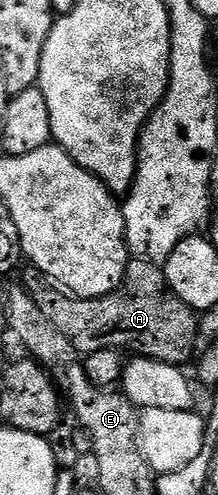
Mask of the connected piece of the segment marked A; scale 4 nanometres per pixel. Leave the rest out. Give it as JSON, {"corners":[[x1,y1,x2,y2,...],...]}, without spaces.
{"corners":[[132,257,128,261,123,283,113,292,100,298,76,298,74,294,64,290,58,282,47,278,45,272,41,272,36,266,28,265,26,269,21,278,21,285,29,292,29,296,33,296,37,308,41,308,41,313,52,322,53,328,57,328,57,332,61,332,61,336,65,336,65,340,69,340,69,344,73,344,73,348,81,356,102,350,120,352,132,350,130,352,132,355,152,358,170,366,182,367,183,362,192,361,196,353,195,341,200,341,201,338,199,318,196,311,192,310,189,304,185,304,185,300,181,300,177,292,173,292,173,288,169,288,162,265,146,262,144,258]]}

